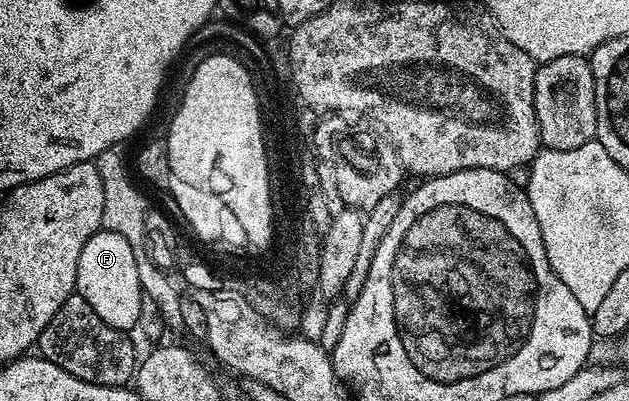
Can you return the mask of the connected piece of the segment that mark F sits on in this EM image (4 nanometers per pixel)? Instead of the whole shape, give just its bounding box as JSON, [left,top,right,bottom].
[75,228,144,332]

